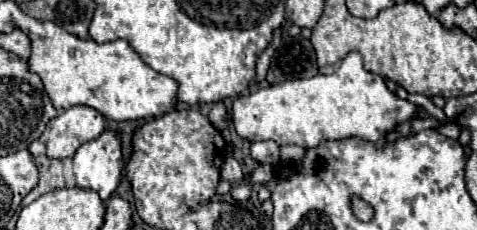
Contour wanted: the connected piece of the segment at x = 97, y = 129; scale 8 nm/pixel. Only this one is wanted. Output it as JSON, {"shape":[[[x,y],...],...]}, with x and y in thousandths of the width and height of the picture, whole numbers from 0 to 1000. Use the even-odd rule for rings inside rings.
{"shape":[[[151,461],[109,513],[80,609],[96,626],[101,687],[134,696],[151,687],[172,626],[205,600],[218,565],[222,522],[205,478],[189,461]]]}

